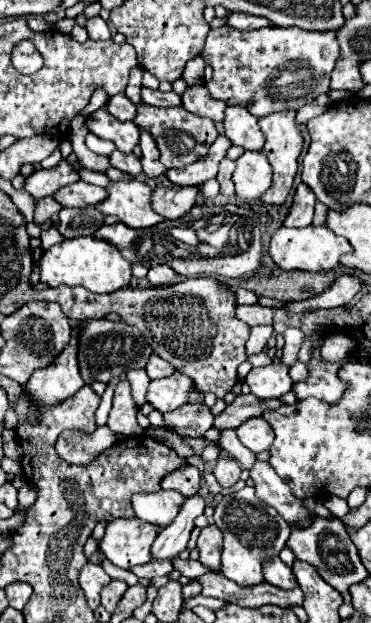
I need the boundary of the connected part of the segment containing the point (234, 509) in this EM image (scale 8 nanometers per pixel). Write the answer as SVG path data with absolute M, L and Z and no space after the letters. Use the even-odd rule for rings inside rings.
M244 486L234 494L222 496L214 510L214 522L224 534L220 572L240 586L260 584L264 580L262 560L278 556L278 552L282 550L282 546L286 546L286 540L290 536L290 526L284 522L284 518L280 518L280 514L272 510L272 506L260 502L252 486Z

